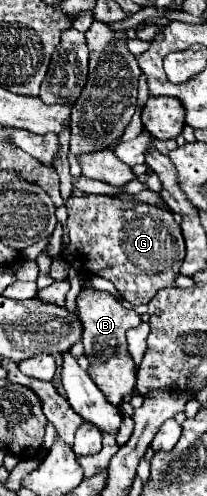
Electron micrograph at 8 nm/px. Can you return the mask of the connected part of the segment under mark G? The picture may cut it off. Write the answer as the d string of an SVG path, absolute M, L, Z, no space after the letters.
M72 196L66 204L68 208L68 230L70 230L70 248L68 256L78 250L84 256L84 270L86 272L100 272L104 278L108 278L116 290L128 300L132 306L148 304L154 294L162 288L174 288L176 278L180 276L182 266L182 250L186 254L184 236L180 226L176 224L170 210L162 210L152 204L142 202L120 202L110 196Z

